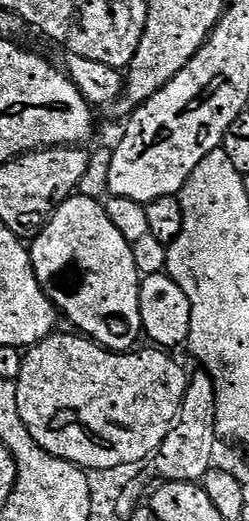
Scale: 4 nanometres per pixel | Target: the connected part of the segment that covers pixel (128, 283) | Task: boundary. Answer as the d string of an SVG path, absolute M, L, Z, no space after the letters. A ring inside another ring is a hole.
M71 196L58 207L50 221L37 231L34 240L34 246L29 247L34 274L43 287L48 288L50 301L61 311L65 321L67 318L75 326L71 327L91 342L97 342L102 338L98 345L103 346L105 350L133 351L139 345L138 337L141 339L144 334L140 316L143 275L138 272L133 245L124 240L120 228L116 228L116 224L108 218L105 205L96 198ZM54 277L58 277L62 282L54 282Z

